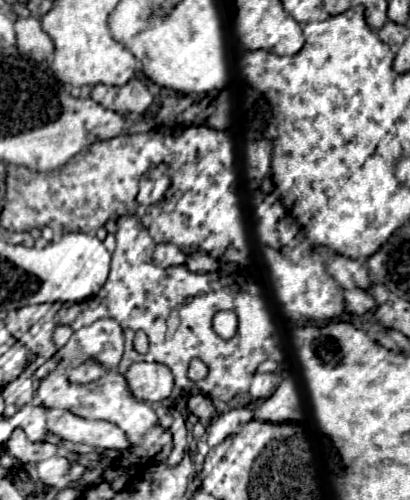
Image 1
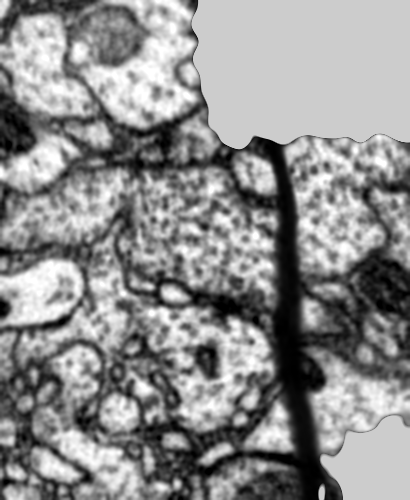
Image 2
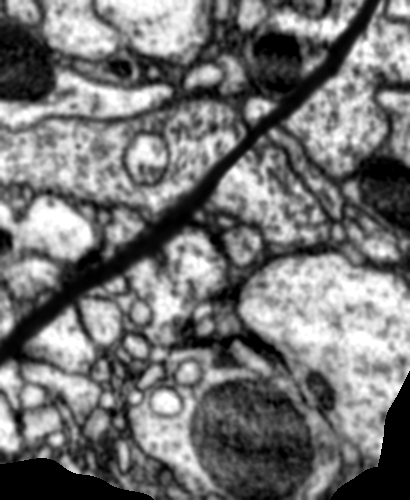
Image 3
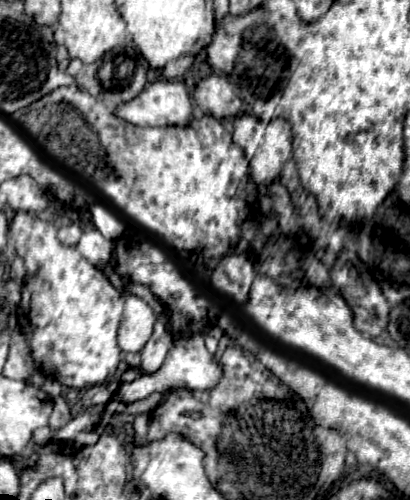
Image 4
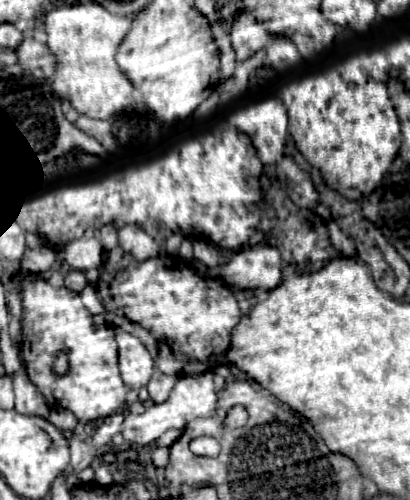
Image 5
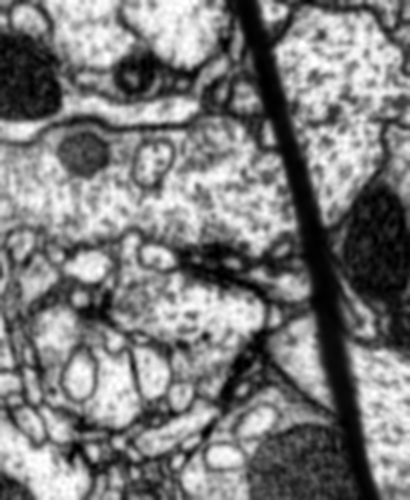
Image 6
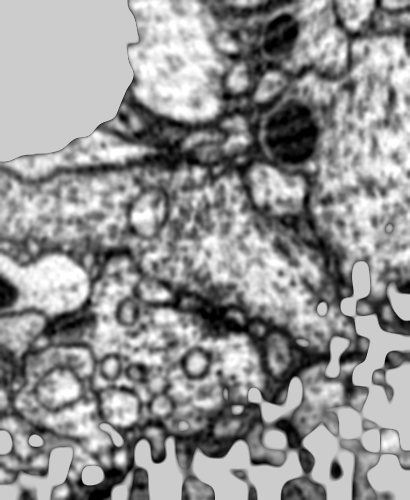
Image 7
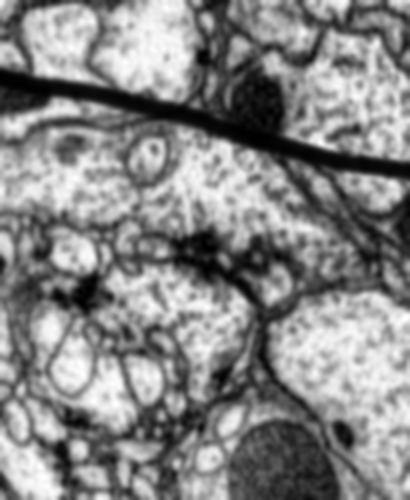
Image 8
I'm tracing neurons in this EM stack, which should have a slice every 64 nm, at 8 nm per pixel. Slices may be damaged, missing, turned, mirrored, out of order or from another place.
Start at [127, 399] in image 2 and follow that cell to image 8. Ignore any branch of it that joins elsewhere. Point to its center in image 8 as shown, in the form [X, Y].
[147, 378]

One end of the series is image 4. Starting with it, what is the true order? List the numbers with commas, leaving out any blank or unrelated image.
4, 5, 6, 8, 3, 7, 1, 2

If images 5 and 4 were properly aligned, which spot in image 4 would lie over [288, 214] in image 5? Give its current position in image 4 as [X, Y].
[273, 238]

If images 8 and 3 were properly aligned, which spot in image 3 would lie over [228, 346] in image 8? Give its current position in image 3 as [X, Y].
[186, 291]

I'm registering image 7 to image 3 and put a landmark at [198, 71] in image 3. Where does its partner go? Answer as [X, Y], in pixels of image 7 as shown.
[203, 130]

